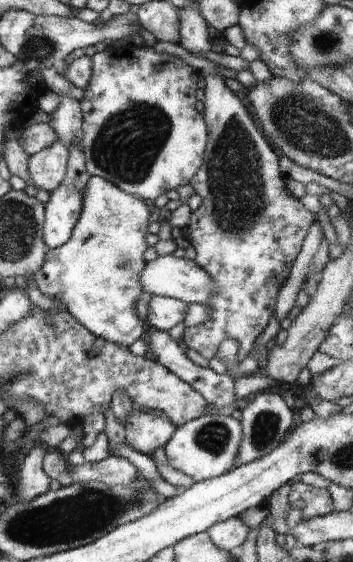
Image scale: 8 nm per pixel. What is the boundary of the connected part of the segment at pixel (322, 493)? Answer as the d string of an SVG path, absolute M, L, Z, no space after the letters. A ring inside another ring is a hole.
M294 480L290 485L292 490L288 496L289 510L286 512L286 525L290 531L304 520L326 516L334 510L328 489L307 486L299 480Z

